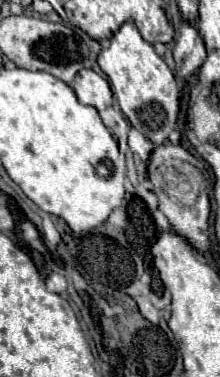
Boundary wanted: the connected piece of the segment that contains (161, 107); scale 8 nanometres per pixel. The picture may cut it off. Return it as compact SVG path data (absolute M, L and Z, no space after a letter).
M124 23L116 31L110 47L102 49L98 65L108 75L112 93L118 97L120 109L130 121L130 125L138 129L152 143L162 145L178 119L180 89L164 59L156 55L154 47L142 39L134 23Z

